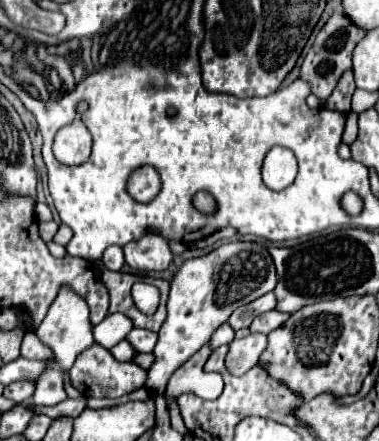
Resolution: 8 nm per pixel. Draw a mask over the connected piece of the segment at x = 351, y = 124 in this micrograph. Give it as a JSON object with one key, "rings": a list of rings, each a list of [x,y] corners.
{"rings":[[[349,111],[347,113],[347,121],[345,121],[345,129],[343,129],[343,143],[351,143],[353,139],[357,137],[357,113],[353,113],[353,111]]]}

